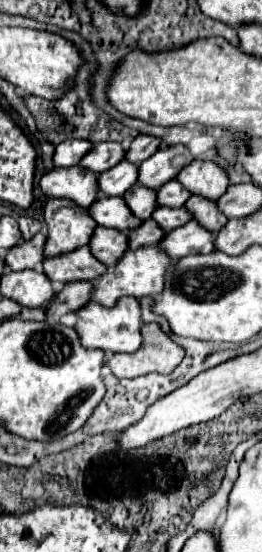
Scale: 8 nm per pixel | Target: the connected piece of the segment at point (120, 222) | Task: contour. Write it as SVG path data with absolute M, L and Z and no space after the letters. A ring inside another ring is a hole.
M106 196L98 198L98 202L94 202L94 206L90 206L90 214L100 226L116 228L122 232L134 230L134 228L142 226L142 222L144 222L132 214L132 210L126 206L124 198L106 198Z

